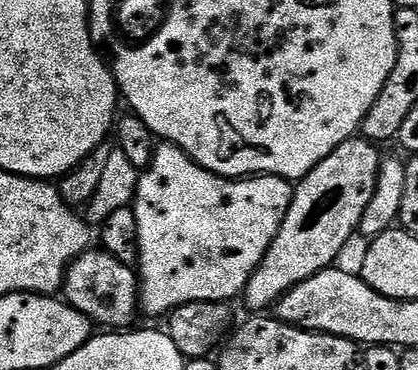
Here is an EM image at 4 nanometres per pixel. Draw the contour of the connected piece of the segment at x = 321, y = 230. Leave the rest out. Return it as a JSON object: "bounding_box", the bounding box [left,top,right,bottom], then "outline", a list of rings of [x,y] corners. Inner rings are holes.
{"bounding_box":[241,138,381,310],"outline":[[[366,138],[347,140],[294,185],[295,193],[281,230],[241,293],[241,300],[255,308],[251,310],[270,309],[289,289],[338,261],[335,259],[342,254],[351,235],[358,233],[365,206],[369,206],[377,186],[381,152],[375,148],[378,147]]]}

